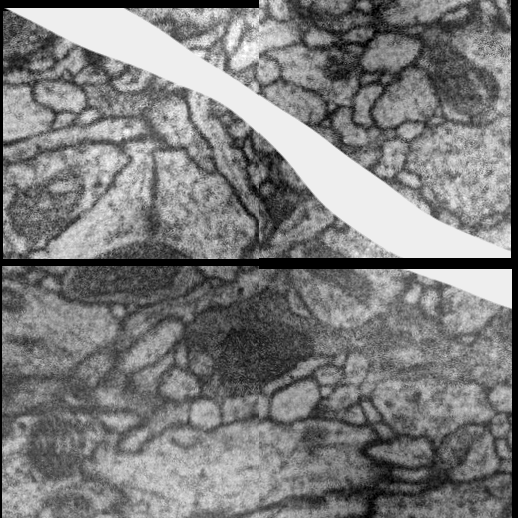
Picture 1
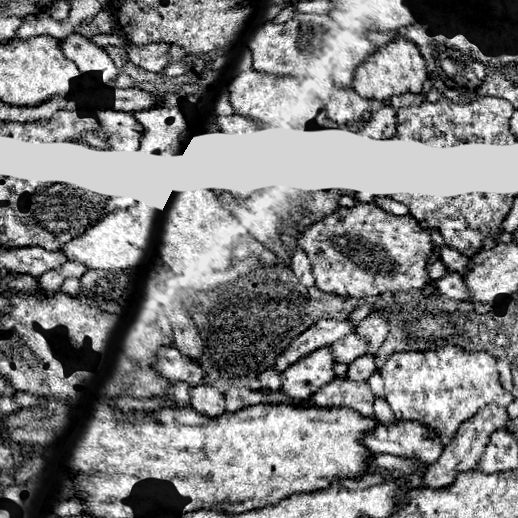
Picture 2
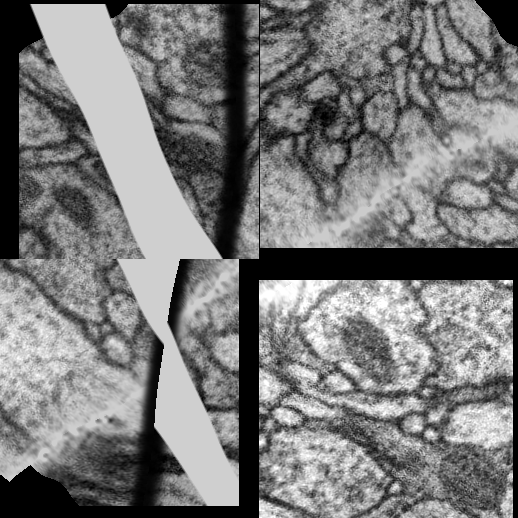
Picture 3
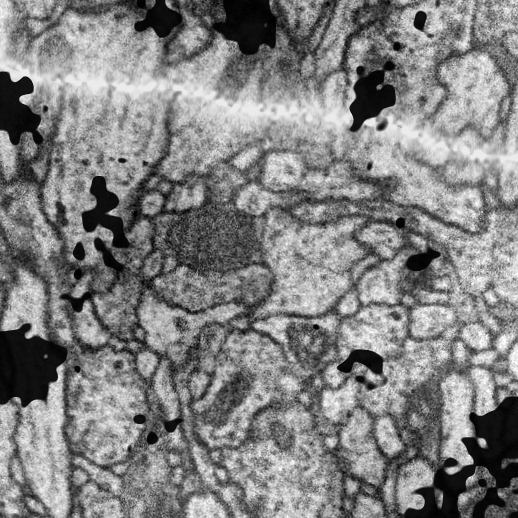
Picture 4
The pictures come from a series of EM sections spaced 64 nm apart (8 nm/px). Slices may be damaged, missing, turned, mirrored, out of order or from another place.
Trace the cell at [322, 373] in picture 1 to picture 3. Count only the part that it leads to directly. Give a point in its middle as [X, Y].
[312, 409]

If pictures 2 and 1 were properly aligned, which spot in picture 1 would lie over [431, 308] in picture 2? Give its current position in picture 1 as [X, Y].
[418, 335]

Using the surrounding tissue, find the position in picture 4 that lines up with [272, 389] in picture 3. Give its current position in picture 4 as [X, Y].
[164, 331]

